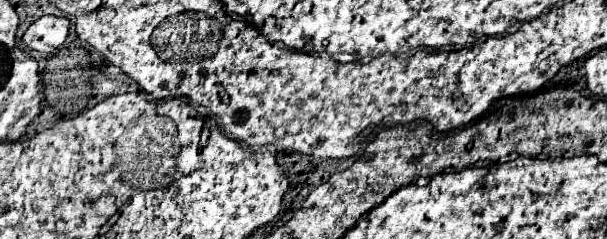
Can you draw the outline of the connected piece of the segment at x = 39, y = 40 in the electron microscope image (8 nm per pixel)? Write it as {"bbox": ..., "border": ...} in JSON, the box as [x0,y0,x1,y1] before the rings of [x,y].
{"bbox":[23,16,69,54],"border":[[[41,16],[37,22],[33,22],[27,32],[23,34],[23,42],[33,50],[41,54],[55,52],[69,34],[69,18],[57,18],[57,16]]]}

